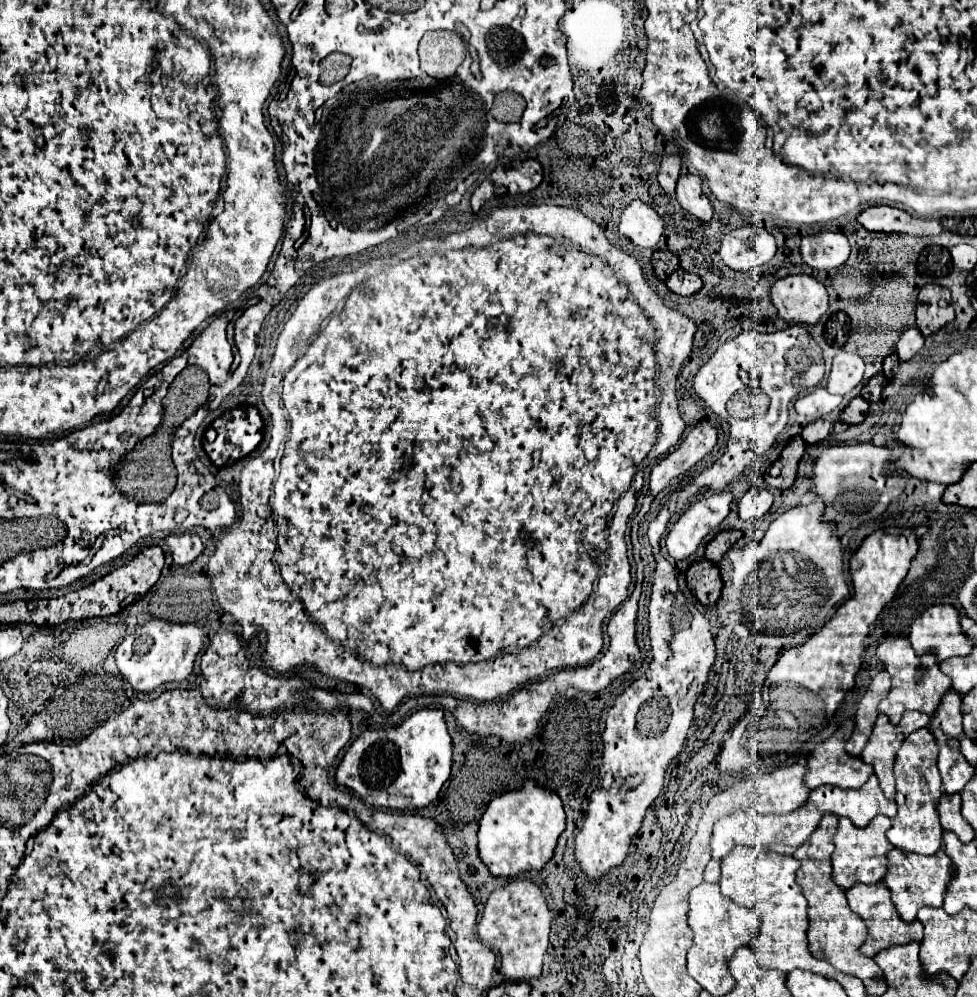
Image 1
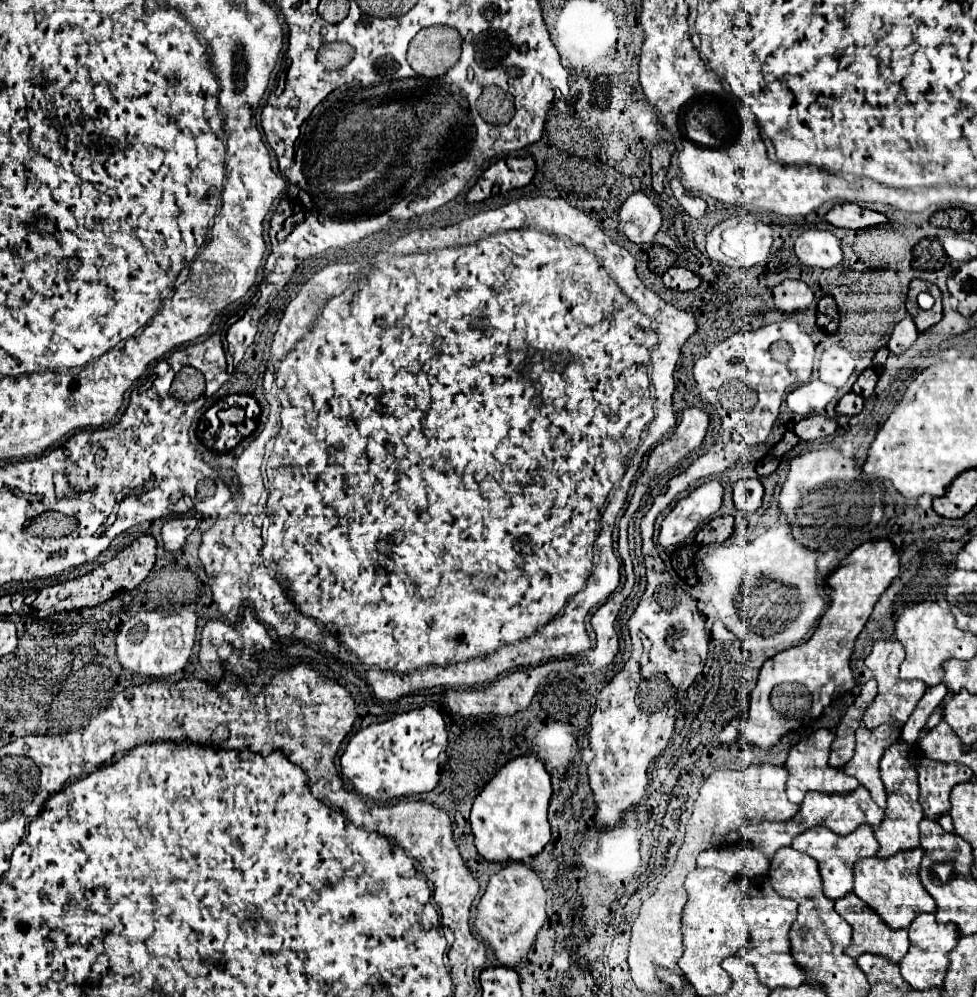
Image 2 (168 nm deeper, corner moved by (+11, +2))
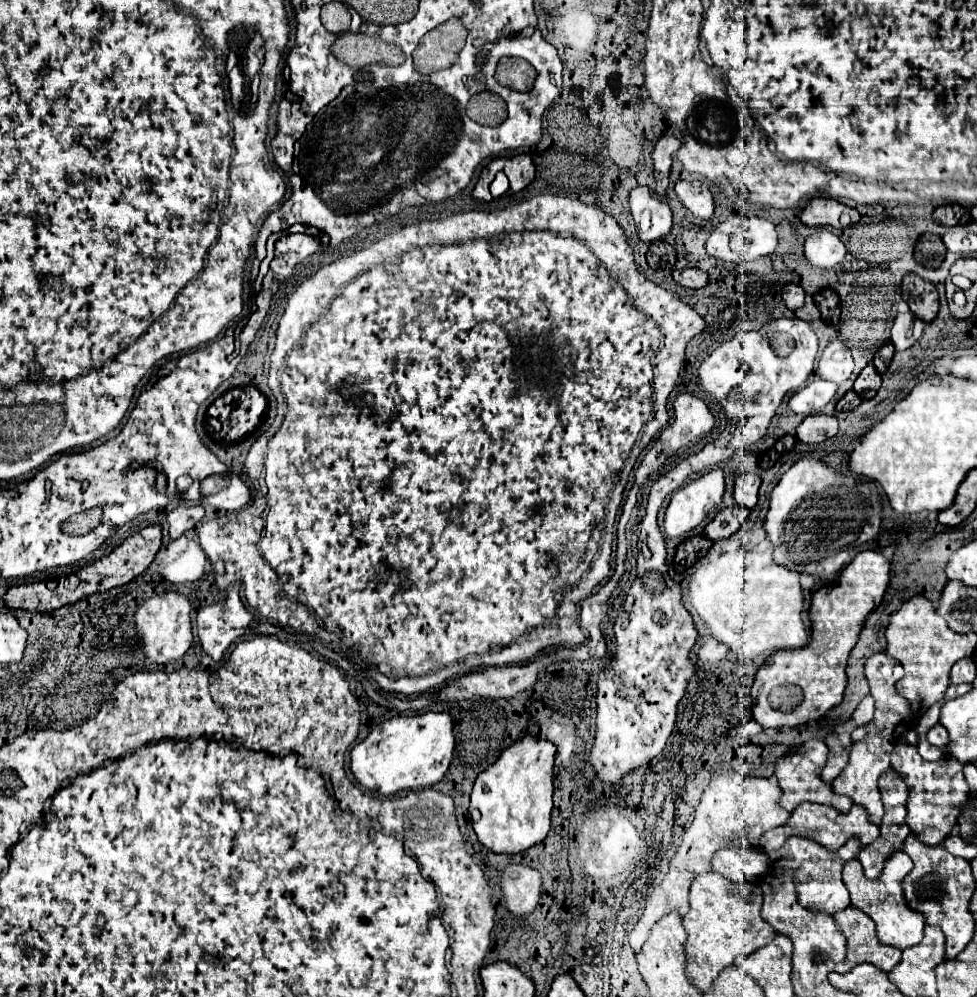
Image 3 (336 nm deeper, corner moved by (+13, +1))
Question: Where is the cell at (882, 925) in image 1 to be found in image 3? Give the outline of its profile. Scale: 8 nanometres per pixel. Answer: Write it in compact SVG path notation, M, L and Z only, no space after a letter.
M853 905L833 915L837 919L839 931L847 937L847 957L843 963L837 963L837 973L847 973L859 963L873 963L883 971L891 971L901 963L901 949L881 943L875 931L875 923Z

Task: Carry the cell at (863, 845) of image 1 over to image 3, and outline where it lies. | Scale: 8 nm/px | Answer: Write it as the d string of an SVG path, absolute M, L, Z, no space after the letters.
M791 837L779 851L769 853L769 859L773 865L773 857L775 857L779 861L779 865L783 865L783 869L795 873L797 895L799 895L799 901L803 907L827 911L829 915L833 915L849 905L849 891L841 879L841 869L847 861L855 859L859 855L859 851L861 851L861 843L857 837L855 839L851 837L839 851L827 851L825 847L819 847L819 843L815 843L813 839L807 839L807 837Z

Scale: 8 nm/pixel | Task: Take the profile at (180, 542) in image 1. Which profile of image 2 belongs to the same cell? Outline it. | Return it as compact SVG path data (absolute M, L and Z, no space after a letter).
M193 516L189 518L171 518L163 524L163 544L167 550L175 552L181 550L185 538L195 530L197 520Z

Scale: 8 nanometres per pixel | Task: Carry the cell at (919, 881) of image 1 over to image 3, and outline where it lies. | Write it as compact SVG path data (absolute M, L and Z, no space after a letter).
M897 851L887 859L879 879L867 879L857 859L851 859L847 865L843 865L843 883L847 885L851 893L851 905L861 909L875 921L877 935L883 943L899 947L899 949L917 945L923 939L923 927L925 927L923 913L911 909L903 893L903 877L907 875L907 871L911 871L911 867L913 867L913 861L905 851Z

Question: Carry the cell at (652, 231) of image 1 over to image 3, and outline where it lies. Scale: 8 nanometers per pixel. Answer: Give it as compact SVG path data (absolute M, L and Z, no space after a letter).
M635 187L629 193L629 209L641 241L655 241L671 231L671 209L665 201L653 199L647 187Z

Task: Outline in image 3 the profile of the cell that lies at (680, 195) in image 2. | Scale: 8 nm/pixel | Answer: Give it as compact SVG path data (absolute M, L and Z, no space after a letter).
M677 181L675 193L681 203L693 213L693 217L709 219L713 215L713 195L709 189L699 181Z

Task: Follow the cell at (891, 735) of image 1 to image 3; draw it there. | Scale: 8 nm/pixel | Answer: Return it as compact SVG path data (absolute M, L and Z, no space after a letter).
M865 739L865 741L853 743L847 767L831 783L831 787L837 793L849 795L853 799L853 803L861 803L867 809L869 819L873 819L873 823L877 823L877 825L881 825L881 819L883 819L883 813L885 813L883 803L881 803L881 795L879 795L879 789L877 789L877 779L889 767L891 751L893 751L893 743L887 741L887 739Z

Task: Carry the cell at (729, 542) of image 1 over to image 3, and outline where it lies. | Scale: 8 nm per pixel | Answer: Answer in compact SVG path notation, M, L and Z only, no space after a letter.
M731 507L717 513L715 519L703 529L702 536L713 541L727 539L741 529L749 519L750 510L745 507Z

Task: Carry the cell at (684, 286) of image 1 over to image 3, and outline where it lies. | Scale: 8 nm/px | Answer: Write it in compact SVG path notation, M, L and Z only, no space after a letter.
M681 269L681 271L673 271L673 279L683 285L683 287L691 287L691 289L699 289L707 285L707 275L699 269Z

